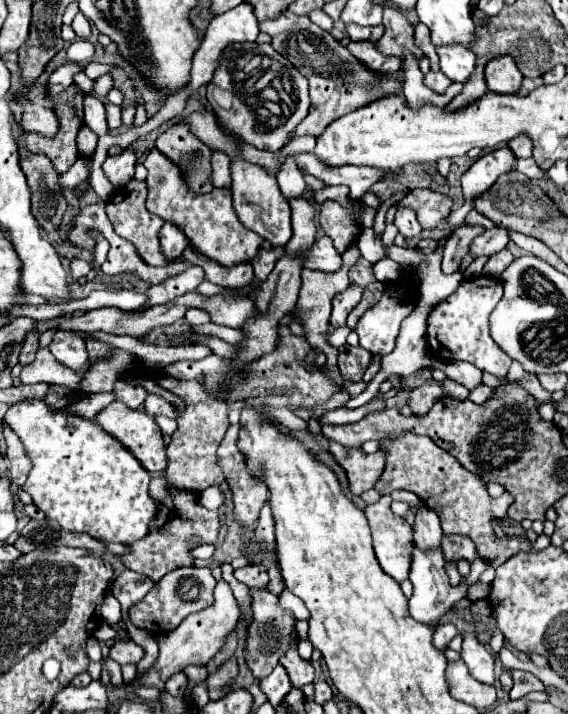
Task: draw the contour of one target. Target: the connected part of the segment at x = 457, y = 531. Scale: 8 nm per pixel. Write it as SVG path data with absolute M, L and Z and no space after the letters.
M402 435L400 439L384 441L382 449L388 453L388 459L386 459L386 469L374 489L378 489L384 495L388 495L394 489L406 489L416 493L424 503L428 503L428 507L432 507L438 513L444 535L470 537L476 545L478 555L484 561L490 561L492 567L506 563L514 553L520 551L518 547L510 547L512 541L510 537L506 539L496 537L490 525L490 519L494 515L504 515L508 511L512 503L512 495L504 491L498 499L492 499L486 491L486 483L478 475L464 469L456 457L442 451L428 437Z

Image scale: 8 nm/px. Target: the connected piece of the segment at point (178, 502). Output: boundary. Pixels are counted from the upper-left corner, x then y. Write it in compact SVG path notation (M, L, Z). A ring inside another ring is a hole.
M154 477L150 481L150 497L154 499L158 511L156 511L154 519L150 521L148 535L144 539L132 543L130 551L126 555L122 555L120 559L128 569L132 569L140 575L146 575L148 579L158 583L166 573L170 573L178 567L194 565L192 549L196 545L190 543L192 537L200 539L198 545L216 543L218 533L220 533L220 513L210 511L200 503L200 491L174 487L166 481L166 477Z

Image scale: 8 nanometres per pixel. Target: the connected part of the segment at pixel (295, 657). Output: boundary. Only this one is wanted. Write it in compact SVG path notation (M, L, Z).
M292 647L292 649L280 659L280 665L286 669L286 673L288 673L288 677L290 677L290 683L292 683L292 687L296 687L296 689L302 689L304 685L308 685L308 683L314 681L314 667L312 667L310 663L306 663L306 661L298 655L296 647Z

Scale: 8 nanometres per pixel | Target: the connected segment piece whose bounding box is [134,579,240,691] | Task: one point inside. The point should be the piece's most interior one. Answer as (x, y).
(198, 638)

